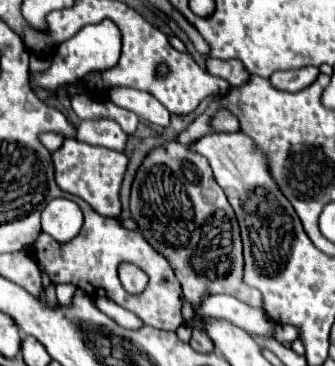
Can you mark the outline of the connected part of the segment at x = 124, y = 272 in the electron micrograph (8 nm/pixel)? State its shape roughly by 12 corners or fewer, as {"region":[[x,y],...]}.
{"region":[[119,264],[119,280],[127,292],[143,292],[147,274],[135,264]]}

